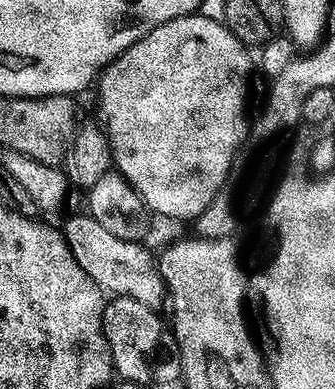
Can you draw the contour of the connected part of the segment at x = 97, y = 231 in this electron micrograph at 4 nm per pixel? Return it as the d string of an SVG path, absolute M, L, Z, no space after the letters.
M91 215L74 217L64 225L66 241L70 244L74 258L103 291L119 297L131 297L137 301L149 302L150 272L154 273L156 261L145 249L145 244L137 241L125 241L106 231Z

